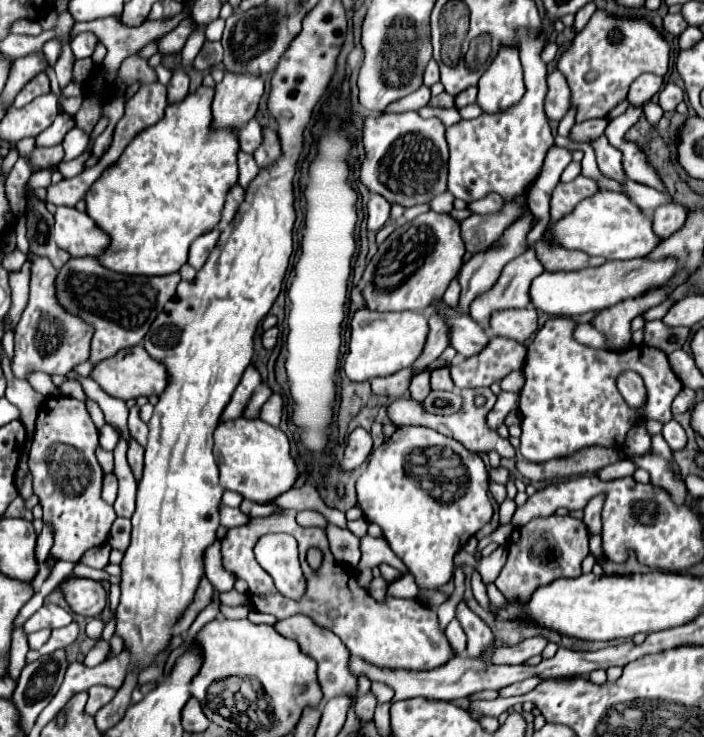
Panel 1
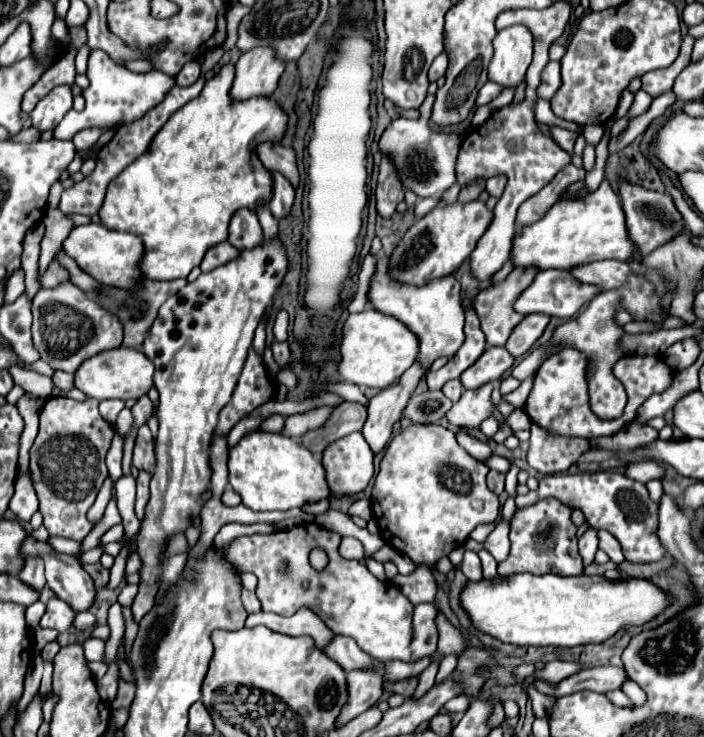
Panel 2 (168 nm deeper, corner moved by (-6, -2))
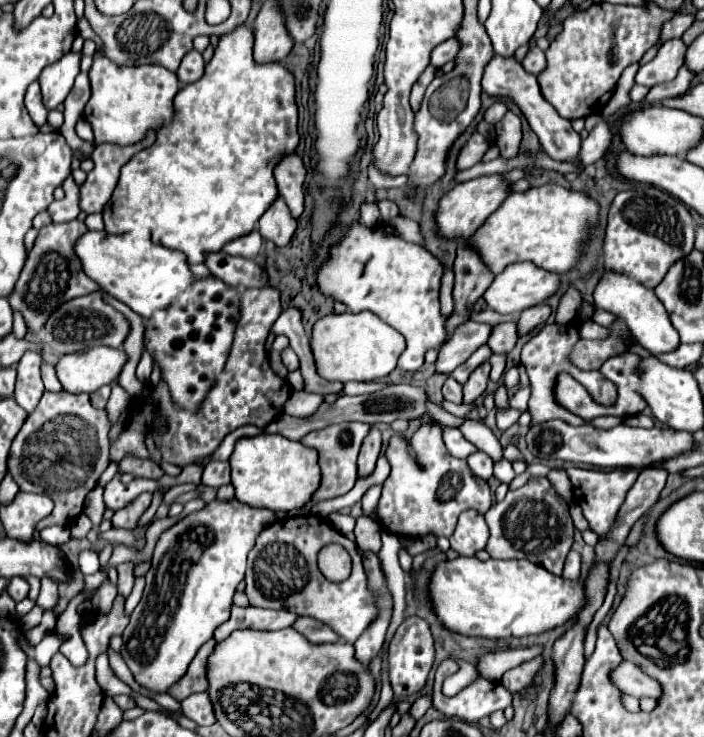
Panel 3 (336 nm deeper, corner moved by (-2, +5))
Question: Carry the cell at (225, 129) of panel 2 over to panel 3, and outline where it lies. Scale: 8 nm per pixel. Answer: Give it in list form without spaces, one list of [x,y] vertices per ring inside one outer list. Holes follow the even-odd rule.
[[[241,25],[219,39],[213,59],[205,65],[205,75],[175,95],[173,117],[157,129],[157,141],[133,155],[131,161],[121,167],[113,197],[103,211],[105,231],[123,233],[125,209],[129,205],[139,205],[141,209],[151,211],[153,243],[185,253],[189,265],[203,263],[205,251],[219,251],[227,241],[255,229],[259,217],[275,201],[275,195],[279,195],[273,167],[279,157],[293,153],[297,143],[293,75],[281,63],[255,65],[251,27]]]

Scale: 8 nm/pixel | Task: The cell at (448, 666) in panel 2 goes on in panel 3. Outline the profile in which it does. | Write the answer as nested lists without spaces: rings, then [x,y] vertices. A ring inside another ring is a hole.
[[[425,693],[423,697],[419,697],[413,705],[411,705],[411,715],[415,717],[415,719],[421,719],[423,717],[423,713],[431,707],[431,701],[433,701],[433,693]]]

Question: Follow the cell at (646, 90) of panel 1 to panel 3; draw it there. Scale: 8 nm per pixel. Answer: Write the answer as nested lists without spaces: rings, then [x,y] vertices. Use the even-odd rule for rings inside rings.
[[[669,39],[669,41],[665,41],[659,47],[655,59],[651,59],[647,65],[643,65],[637,71],[635,81],[639,85],[653,87],[653,85],[659,85],[659,83],[675,79],[679,67],[683,65],[685,51],[687,51],[687,45],[681,39]]]

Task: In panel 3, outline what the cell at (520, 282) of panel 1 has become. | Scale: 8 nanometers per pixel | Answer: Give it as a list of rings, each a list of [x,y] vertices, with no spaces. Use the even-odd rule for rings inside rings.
[[[511,321],[497,323],[491,329],[487,345],[493,349],[493,353],[509,353],[517,343],[517,325]]]

